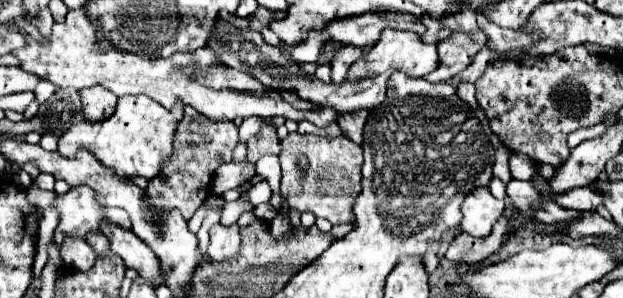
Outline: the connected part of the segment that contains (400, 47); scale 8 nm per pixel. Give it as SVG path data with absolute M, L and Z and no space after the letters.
M384 29L380 41L372 47L370 53L364 53L364 59L356 61L350 71L348 77L350 81L358 81L362 79L366 73L374 73L380 75L388 69L398 69L410 77L424 77L428 73L432 73L438 67L438 51L436 45L432 43L424 43L420 39L420 35L412 33L412 31L394 31L394 29Z

